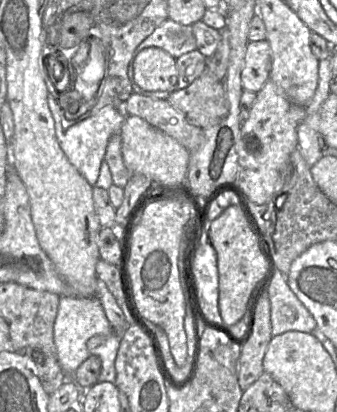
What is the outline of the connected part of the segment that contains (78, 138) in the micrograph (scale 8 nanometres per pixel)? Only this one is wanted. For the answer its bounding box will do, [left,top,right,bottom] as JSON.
[47,93,126,187]

